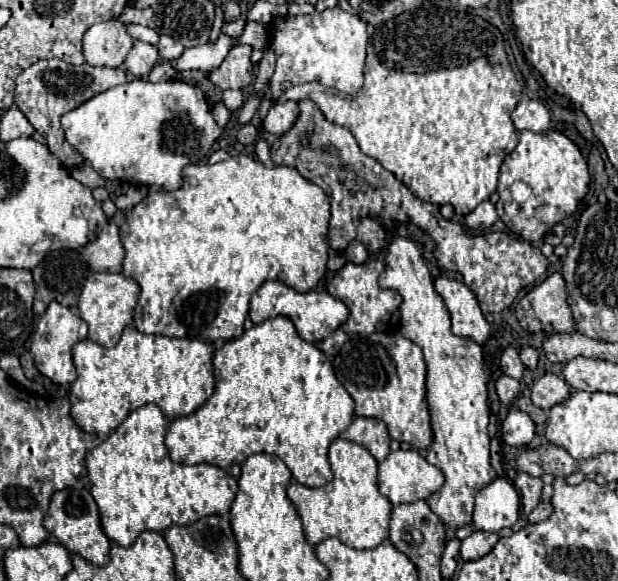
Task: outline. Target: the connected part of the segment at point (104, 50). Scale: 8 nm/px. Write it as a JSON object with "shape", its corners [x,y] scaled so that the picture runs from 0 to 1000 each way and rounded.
{"shape":[[[193,33],[154,40],[134,60],[134,95],[144,112],[154,115],[196,115],[218,67],[206,57],[206,46]]]}

